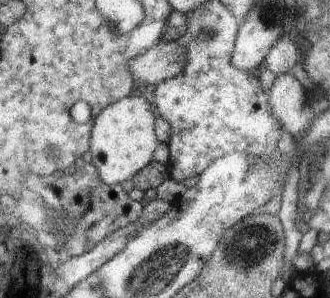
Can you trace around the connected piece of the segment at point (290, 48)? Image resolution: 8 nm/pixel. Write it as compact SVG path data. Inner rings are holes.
M284 35L270 48L261 68L268 68L276 76L291 73L300 56L301 52L295 44L294 36Z

